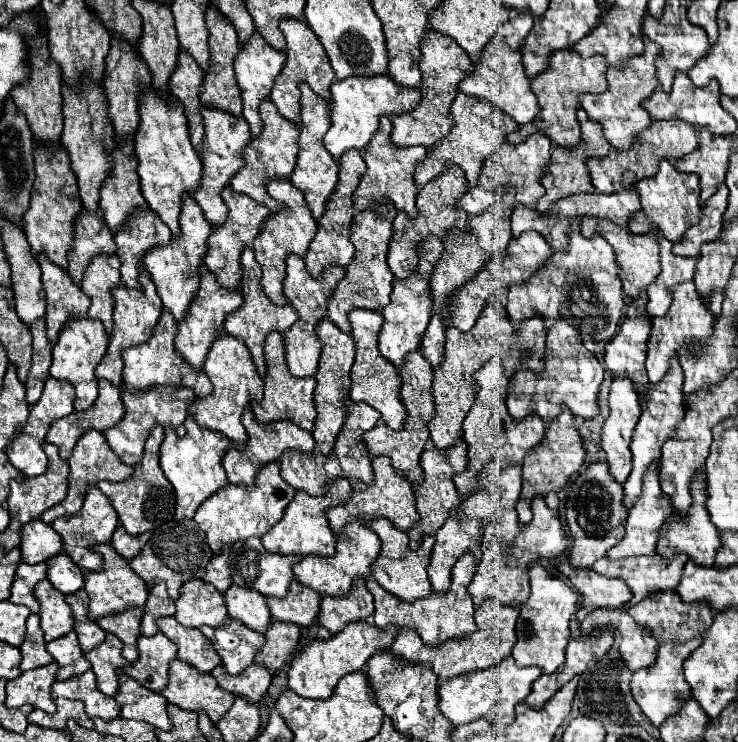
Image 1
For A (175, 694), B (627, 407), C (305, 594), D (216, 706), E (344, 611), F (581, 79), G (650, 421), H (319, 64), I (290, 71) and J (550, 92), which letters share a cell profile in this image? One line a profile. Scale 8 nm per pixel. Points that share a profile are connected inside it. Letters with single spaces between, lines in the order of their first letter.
A D
B
C
E
F J
G
H I

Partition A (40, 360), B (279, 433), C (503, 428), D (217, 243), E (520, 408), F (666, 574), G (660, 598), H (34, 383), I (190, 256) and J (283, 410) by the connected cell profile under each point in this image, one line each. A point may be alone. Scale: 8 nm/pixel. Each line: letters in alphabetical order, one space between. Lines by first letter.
A H
B
C
D
E
F
G
I
J

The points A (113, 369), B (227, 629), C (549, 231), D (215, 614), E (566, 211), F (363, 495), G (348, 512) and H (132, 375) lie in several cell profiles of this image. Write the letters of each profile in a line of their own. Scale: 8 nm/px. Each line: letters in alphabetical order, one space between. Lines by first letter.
A
B
C E
D
F G
H

